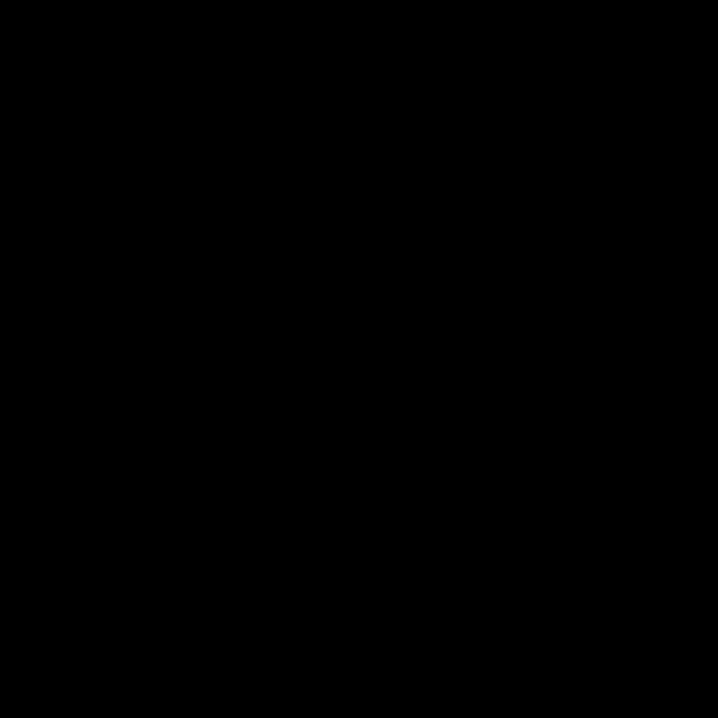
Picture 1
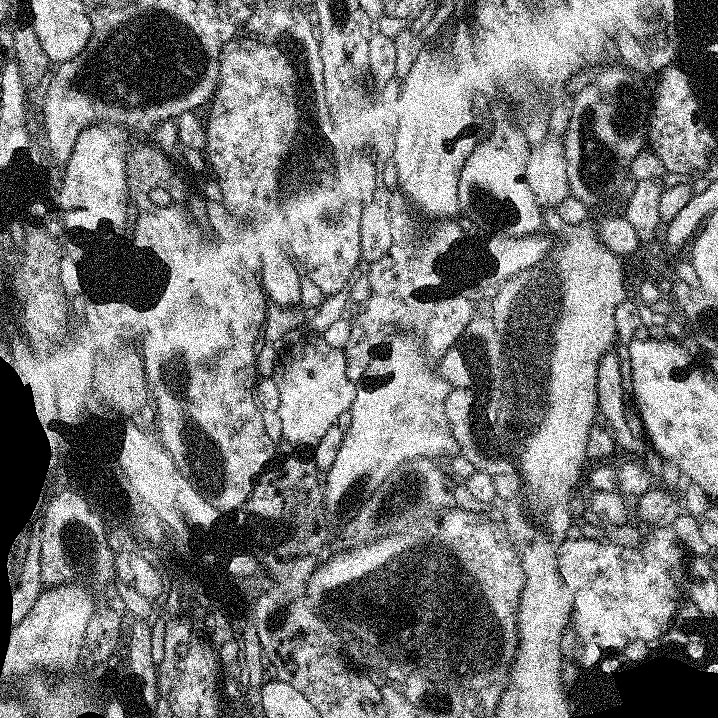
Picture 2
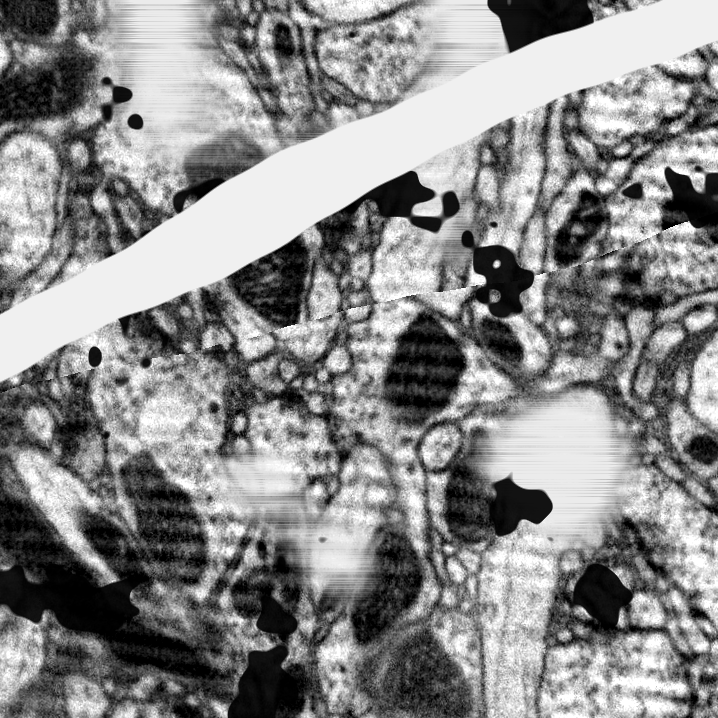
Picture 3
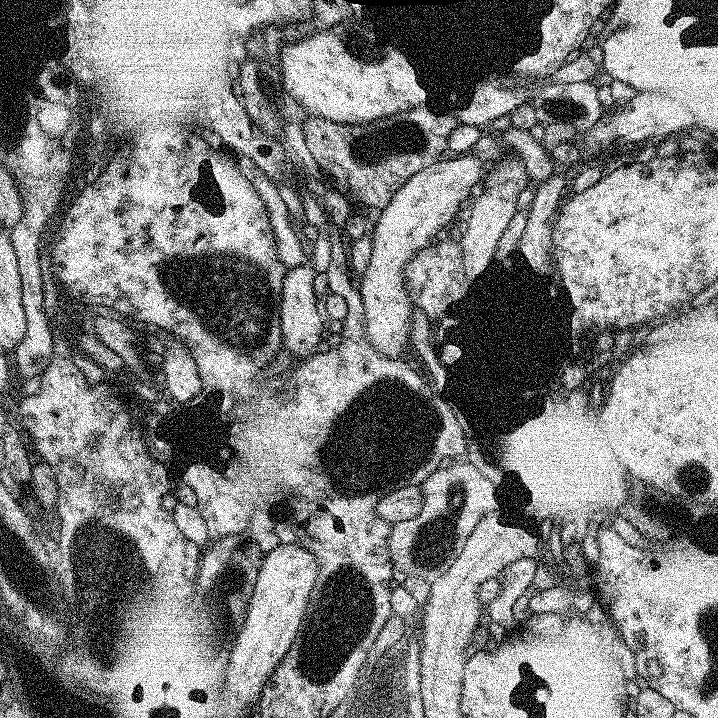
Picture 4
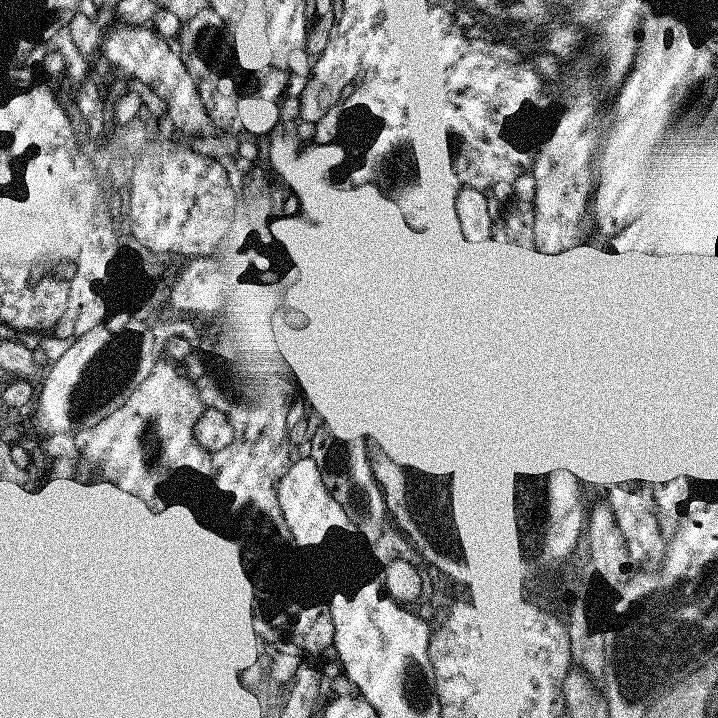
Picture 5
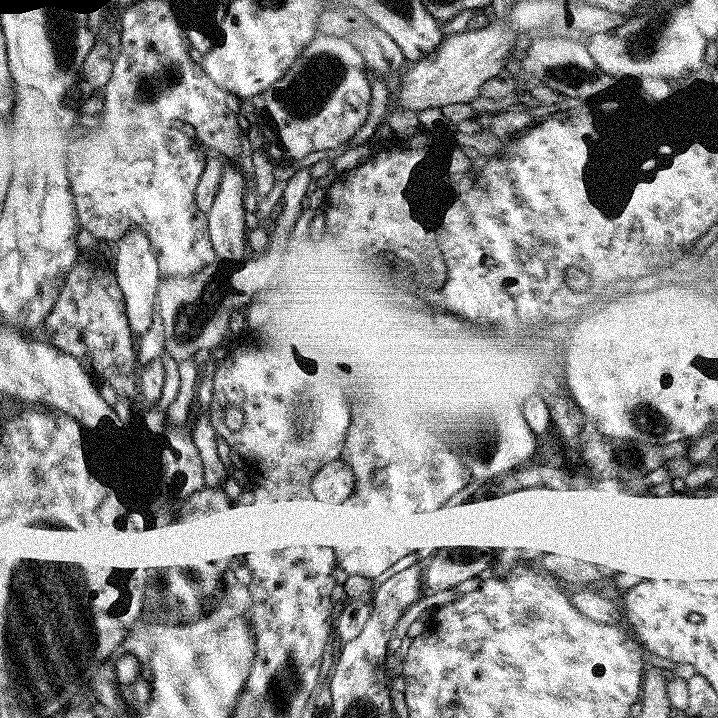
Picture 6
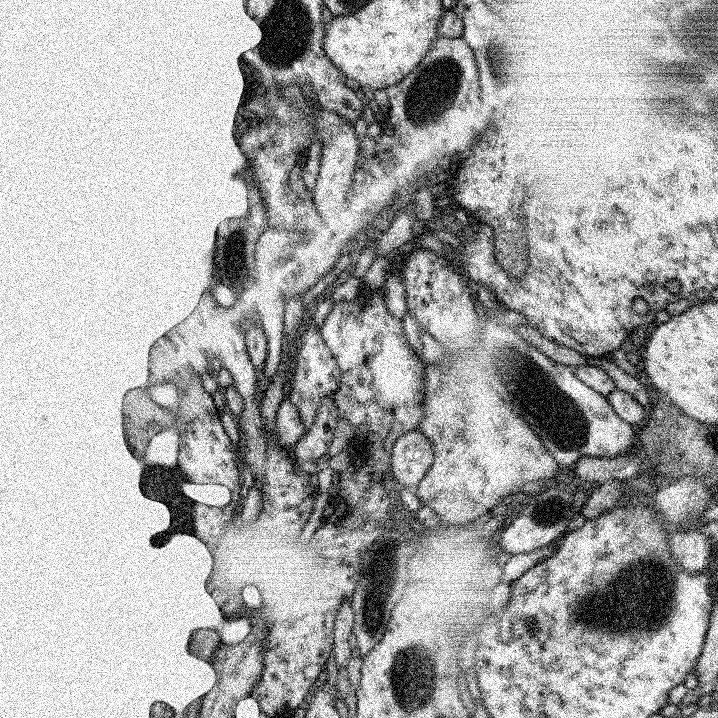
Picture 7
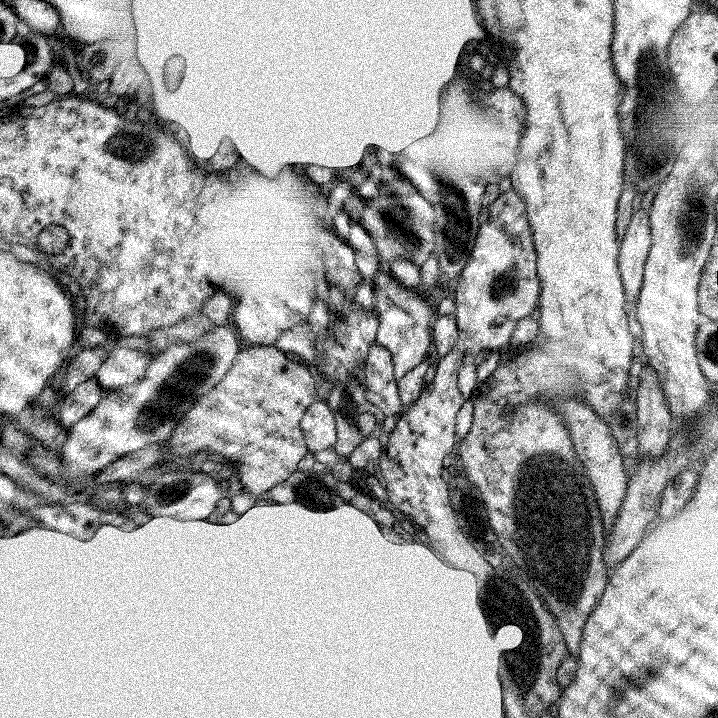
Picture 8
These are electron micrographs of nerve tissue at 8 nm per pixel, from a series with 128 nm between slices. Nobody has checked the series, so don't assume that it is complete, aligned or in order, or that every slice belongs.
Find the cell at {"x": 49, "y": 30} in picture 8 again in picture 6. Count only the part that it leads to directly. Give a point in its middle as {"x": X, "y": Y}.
{"x": 584, "y": 18}

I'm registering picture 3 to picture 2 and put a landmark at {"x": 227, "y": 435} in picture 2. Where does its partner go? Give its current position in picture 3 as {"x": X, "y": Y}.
{"x": 197, "y": 502}

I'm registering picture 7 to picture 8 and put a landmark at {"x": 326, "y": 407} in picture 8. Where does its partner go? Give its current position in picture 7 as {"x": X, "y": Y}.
{"x": 398, "y": 439}

